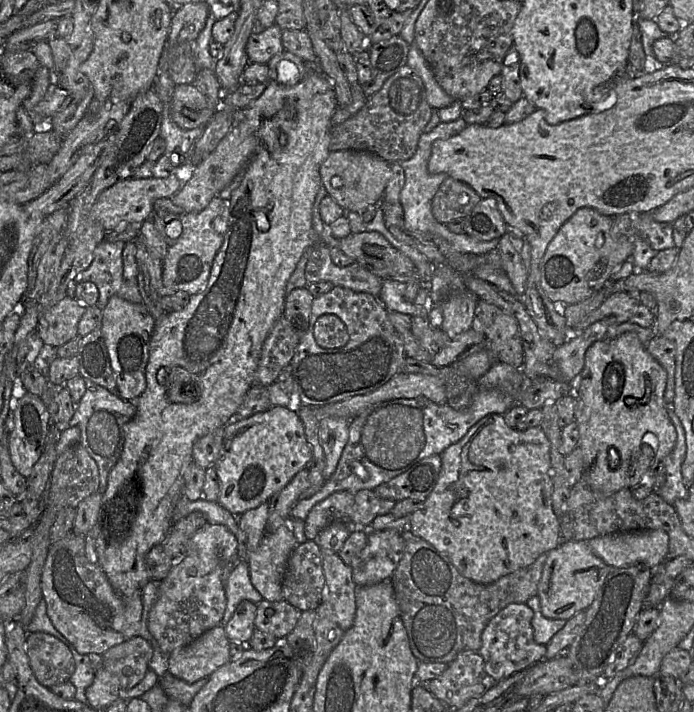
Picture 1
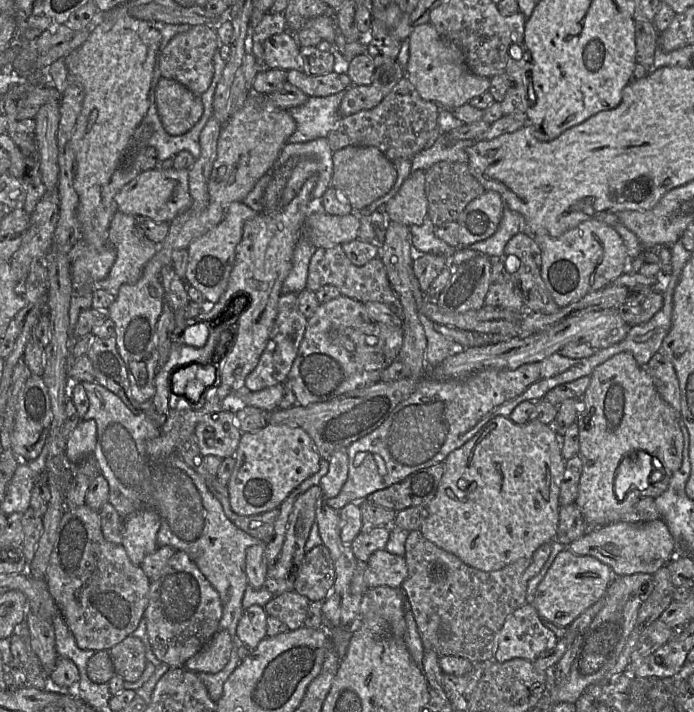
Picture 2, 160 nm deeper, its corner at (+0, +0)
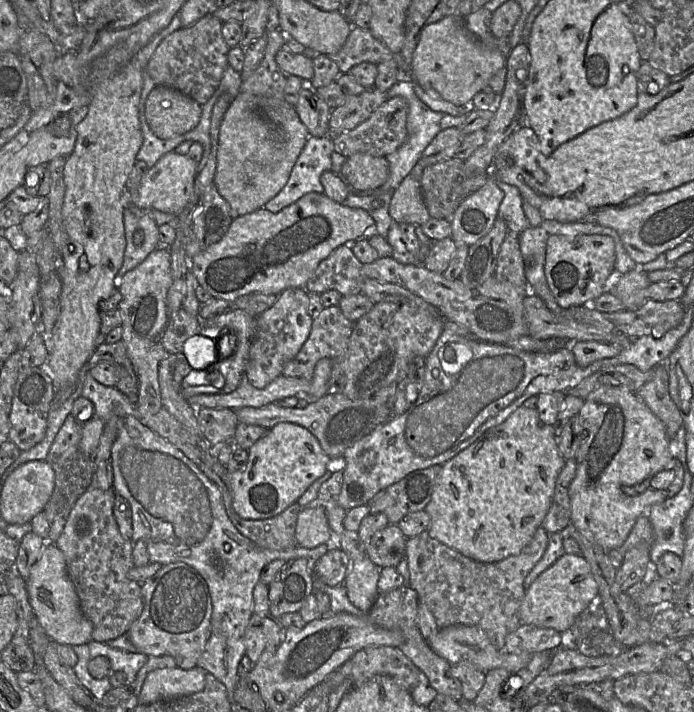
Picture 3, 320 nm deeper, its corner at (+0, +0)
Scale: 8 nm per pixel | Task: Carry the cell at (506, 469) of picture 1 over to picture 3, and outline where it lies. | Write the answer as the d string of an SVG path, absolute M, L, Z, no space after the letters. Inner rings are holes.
M520 406L504 422L484 432L470 446L442 465L442 470L435 483L431 499L424 509L430 516L430 524L427 532L432 538L448 547L456 549L464 556L483 563L498 562L509 556L519 554L530 543L535 531L541 527L552 504L556 480L565 462L566 460L559 452L558 438L554 433L553 426L541 421L536 408Z

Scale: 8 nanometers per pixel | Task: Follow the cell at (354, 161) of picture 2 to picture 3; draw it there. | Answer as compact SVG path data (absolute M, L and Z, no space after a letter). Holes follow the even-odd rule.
M355 153L346 158L340 177L354 190L363 192L382 186L389 174L390 166L386 157Z

